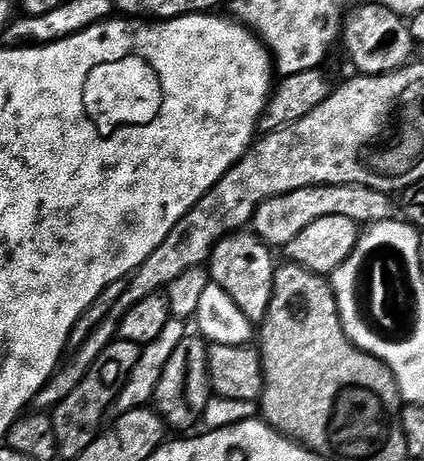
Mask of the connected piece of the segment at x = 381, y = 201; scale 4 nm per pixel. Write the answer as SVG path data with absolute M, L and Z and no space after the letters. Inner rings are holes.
M322 185L307 187L282 197L265 199L264 204L256 210L254 220L255 234L259 235L269 247L284 249L302 229L314 225L320 217L350 217L350 221L361 225L381 223L393 218L393 196L387 191L366 189L362 185Z

